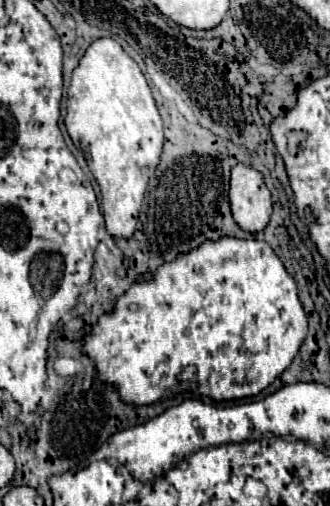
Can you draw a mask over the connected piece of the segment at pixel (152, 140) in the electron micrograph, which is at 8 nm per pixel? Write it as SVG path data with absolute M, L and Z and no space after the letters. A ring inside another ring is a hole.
M98 38L92 42L74 68L64 124L100 186L108 234L114 238L130 238L138 222L146 184L162 154L164 132L162 118L140 66L114 38Z

